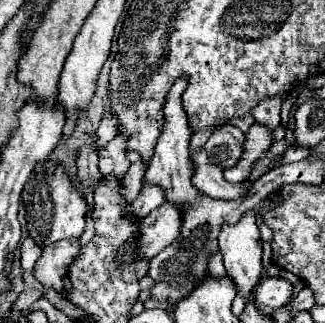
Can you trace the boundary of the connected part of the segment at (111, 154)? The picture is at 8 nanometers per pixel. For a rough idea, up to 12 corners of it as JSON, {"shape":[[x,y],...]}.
{"shape":[[114,137],[100,155],[106,179],[124,179],[130,161],[126,143]]}

